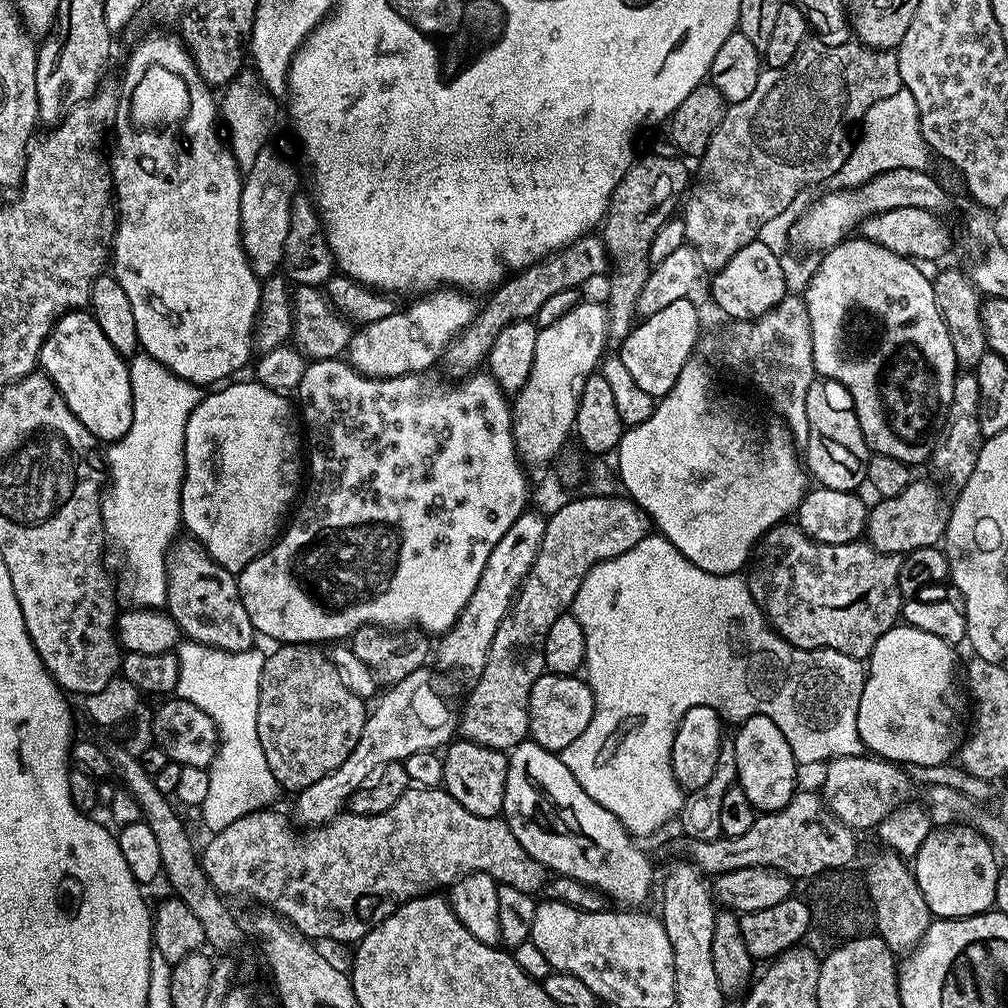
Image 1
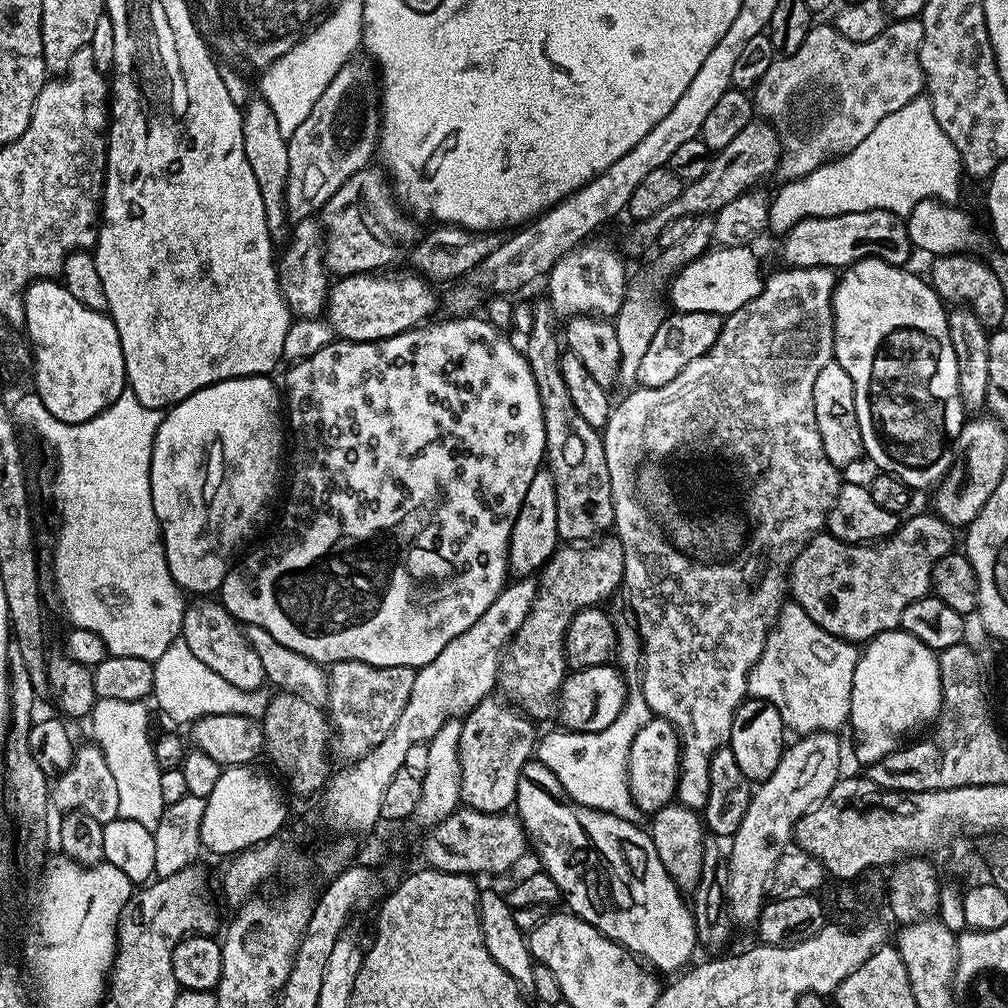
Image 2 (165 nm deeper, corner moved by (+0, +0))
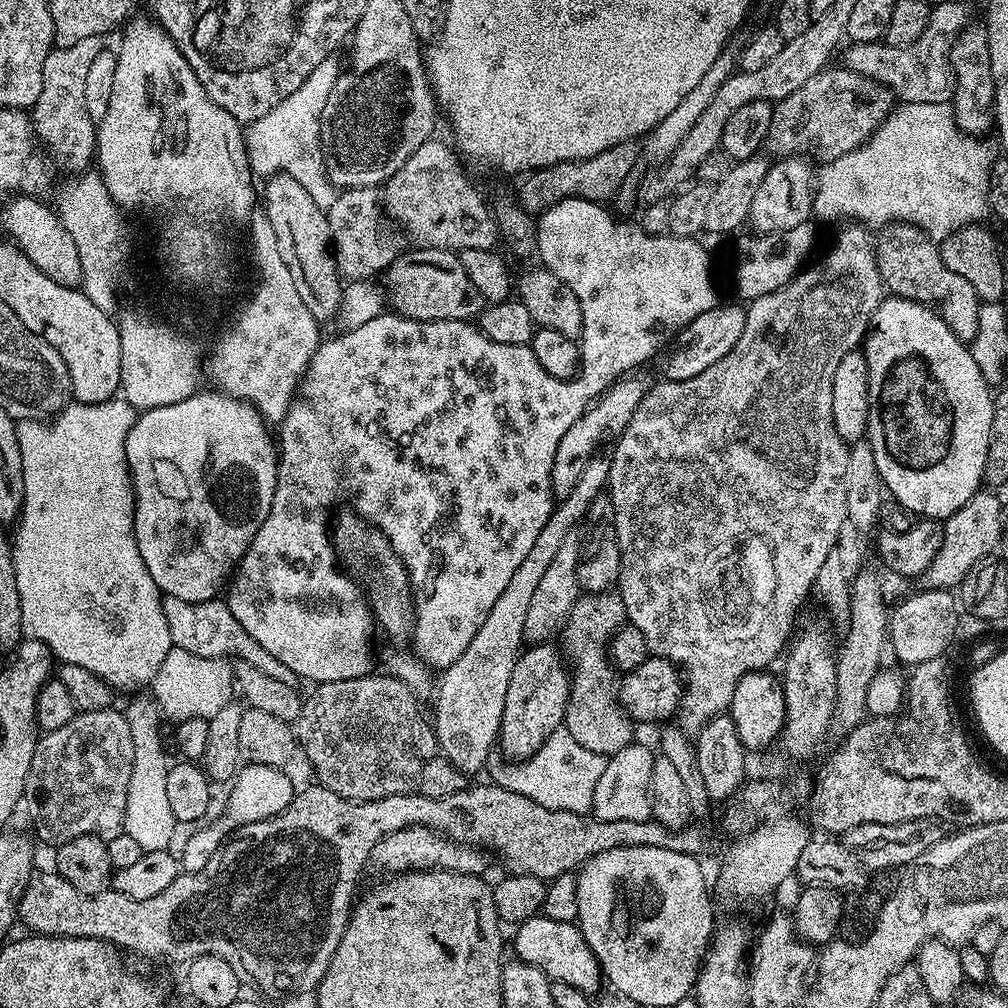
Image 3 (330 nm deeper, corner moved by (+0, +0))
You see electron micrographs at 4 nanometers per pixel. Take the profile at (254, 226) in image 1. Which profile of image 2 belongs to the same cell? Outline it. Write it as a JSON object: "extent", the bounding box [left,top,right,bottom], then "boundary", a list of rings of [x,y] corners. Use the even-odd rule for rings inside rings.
{"extent":[284,58,380,221],"boundary":[[[353,58],[344,63],[342,70],[338,70],[338,74],[334,74],[334,82],[330,82],[330,86],[326,86],[326,90],[322,90],[322,98],[318,98],[318,102],[314,102],[314,110],[310,110],[310,118],[306,118],[306,122],[302,122],[302,126],[298,126],[298,130],[294,130],[292,135],[287,137],[288,142],[288,161],[290,162],[290,170],[288,171],[288,181],[286,182],[286,194],[284,202],[286,212],[293,221],[307,220],[313,214],[319,213],[323,209],[324,204],[333,194],[338,191],[338,186],[342,186],[342,182],[346,182],[354,174],[360,172],[371,165],[372,156],[375,157],[379,147],[379,127],[380,127],[380,107],[375,100],[378,92],[378,72],[374,67],[373,61],[368,58]]]}

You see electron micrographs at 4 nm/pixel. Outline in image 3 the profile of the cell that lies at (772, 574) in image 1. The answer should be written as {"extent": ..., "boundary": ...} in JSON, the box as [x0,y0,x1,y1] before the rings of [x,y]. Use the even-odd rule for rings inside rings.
{"extent":[922,490,1005,589],"boundary":[[[981,490],[976,492],[954,514],[950,514],[943,521],[944,537],[940,543],[938,554],[934,554],[934,562],[925,570],[922,577],[924,588],[959,589],[961,582],[970,574],[970,566],[984,556],[993,555],[994,549],[999,545],[1000,537],[1005,535],[1004,508],[995,491]]]}

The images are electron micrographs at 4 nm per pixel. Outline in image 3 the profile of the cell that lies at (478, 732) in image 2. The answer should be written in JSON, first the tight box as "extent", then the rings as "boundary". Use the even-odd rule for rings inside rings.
{"extent":[498,643,570,762],"boundary":[[[551,643],[525,647],[518,662],[514,662],[514,674],[510,674],[510,686],[506,686],[506,706],[502,710],[498,748],[512,762],[529,760],[550,738],[561,731],[566,702],[570,698],[570,668],[559,647]]]}

